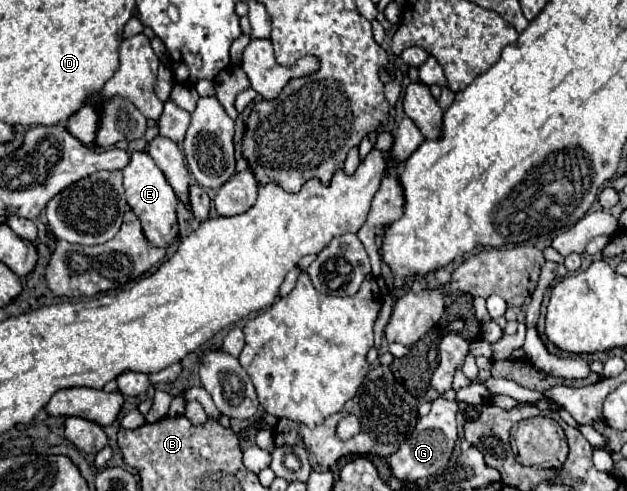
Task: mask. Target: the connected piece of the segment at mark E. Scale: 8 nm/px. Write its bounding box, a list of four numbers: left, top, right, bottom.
[122,151,178,247]

